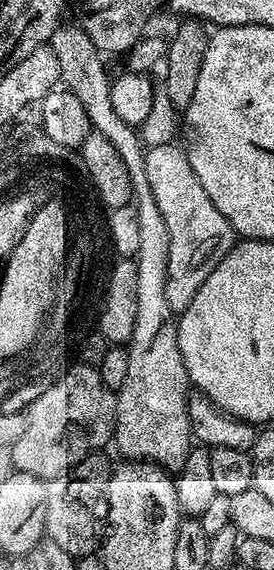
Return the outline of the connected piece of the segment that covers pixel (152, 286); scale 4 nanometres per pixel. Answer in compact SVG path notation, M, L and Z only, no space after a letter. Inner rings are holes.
M62 26L55 30L51 47L55 58L59 58L61 80L68 91L75 94L83 102L92 131L111 138L111 144L119 150L127 166L131 184L133 186L133 200L139 218L140 242L136 254L137 262L137 314L135 316L135 330L129 339L129 361L127 362L127 382L116 393L117 422L113 429L112 439L117 440L117 448L124 459L129 462L152 462L166 470L180 470L187 462L189 449L194 447L193 424L189 421L189 398L191 385L189 382L189 367L185 364L185 355L181 353L181 343L177 333L178 317L171 310L167 302L167 282L169 281L169 251L171 238L167 234L167 222L163 222L163 214L155 202L155 194L151 192L151 182L147 178L145 169L146 147L139 135L138 129L129 124L117 112L111 94L111 75L105 69L103 53L97 49L95 42L80 26Z

